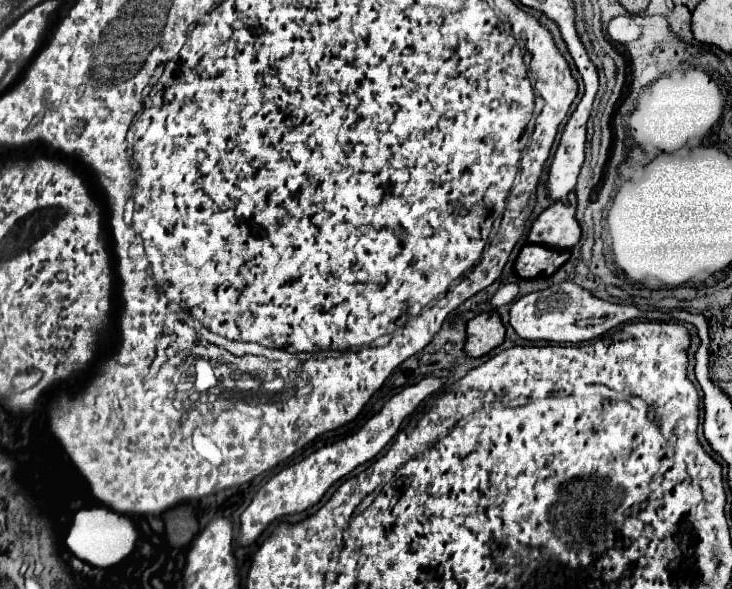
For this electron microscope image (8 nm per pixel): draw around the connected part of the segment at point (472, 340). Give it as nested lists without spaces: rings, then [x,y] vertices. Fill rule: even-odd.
[[[496,310],[478,314],[468,322],[468,338],[466,338],[466,352],[470,356],[482,356],[490,352],[492,348],[500,346],[506,336],[506,328],[502,324],[502,318]]]

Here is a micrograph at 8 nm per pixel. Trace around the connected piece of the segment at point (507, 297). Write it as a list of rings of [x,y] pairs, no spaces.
[[[512,282],[512,284],[504,284],[504,286],[500,286],[500,290],[494,294],[494,298],[492,298],[492,306],[502,306],[502,304],[510,304],[510,302],[514,302],[516,298],[518,298],[518,290],[520,290],[520,286],[516,284],[516,282]]]

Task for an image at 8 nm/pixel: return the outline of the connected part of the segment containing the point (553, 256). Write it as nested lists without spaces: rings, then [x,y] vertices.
[[[526,244],[514,264],[514,270],[520,278],[552,276],[568,258],[568,250],[550,248],[544,244]]]

